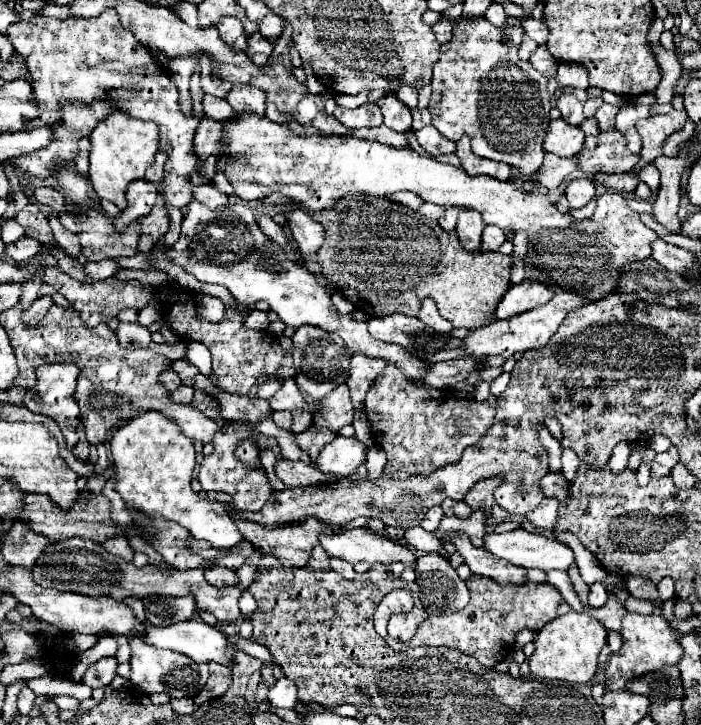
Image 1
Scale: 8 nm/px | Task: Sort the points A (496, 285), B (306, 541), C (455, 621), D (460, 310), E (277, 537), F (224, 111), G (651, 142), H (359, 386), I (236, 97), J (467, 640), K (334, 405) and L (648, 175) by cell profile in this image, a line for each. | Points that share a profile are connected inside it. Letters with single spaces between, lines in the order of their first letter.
A D
B E
C J
F
G
H
I
K
L

